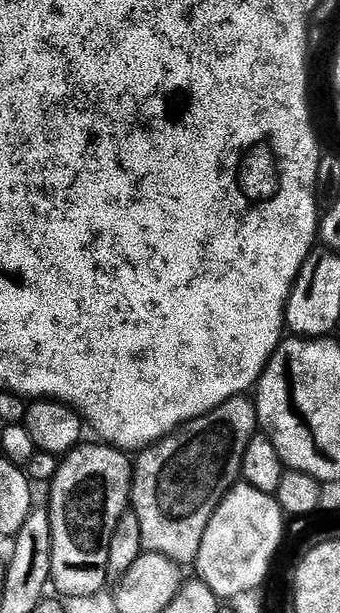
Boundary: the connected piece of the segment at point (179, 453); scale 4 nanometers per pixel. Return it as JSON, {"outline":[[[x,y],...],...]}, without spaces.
{"outline":[[[247,395],[235,396],[205,416],[186,421],[168,436],[155,440],[135,457],[130,508],[141,527],[141,546],[144,552],[164,556],[181,566],[195,562],[198,546],[202,546],[202,534],[206,534],[206,526],[220,505],[220,499],[237,483],[244,451],[257,432],[255,403]]]}

